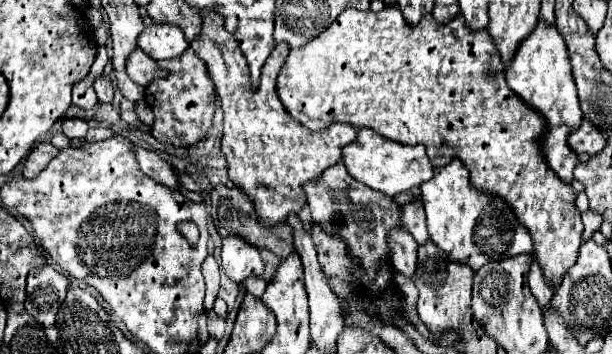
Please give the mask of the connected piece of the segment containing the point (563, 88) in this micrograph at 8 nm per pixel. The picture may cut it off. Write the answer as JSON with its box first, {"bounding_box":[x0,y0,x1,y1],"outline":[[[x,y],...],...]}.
{"bounding_box":[505,16,583,182],"outline":[[[539,16],[539,22],[533,28],[533,32],[517,46],[505,76],[507,76],[509,88],[517,96],[521,96],[529,106],[533,106],[535,110],[539,110],[545,116],[549,130],[543,140],[543,154],[547,158],[547,164],[555,170],[555,174],[561,180],[571,182],[573,168],[577,166],[579,160],[577,160],[575,152],[567,146],[567,136],[581,126],[583,112],[581,112],[575,82],[571,76],[567,44],[565,44],[565,38],[561,36],[561,32],[557,30],[557,26],[545,22]]]}

